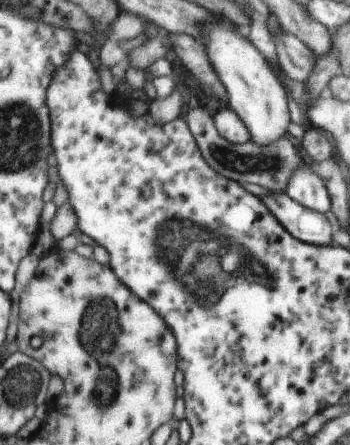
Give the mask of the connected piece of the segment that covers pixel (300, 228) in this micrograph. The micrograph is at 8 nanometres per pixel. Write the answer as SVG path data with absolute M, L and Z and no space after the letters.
M284 191L269 192L259 199L295 239L313 245L332 243L330 239L334 228L329 225L324 214L301 207Z

